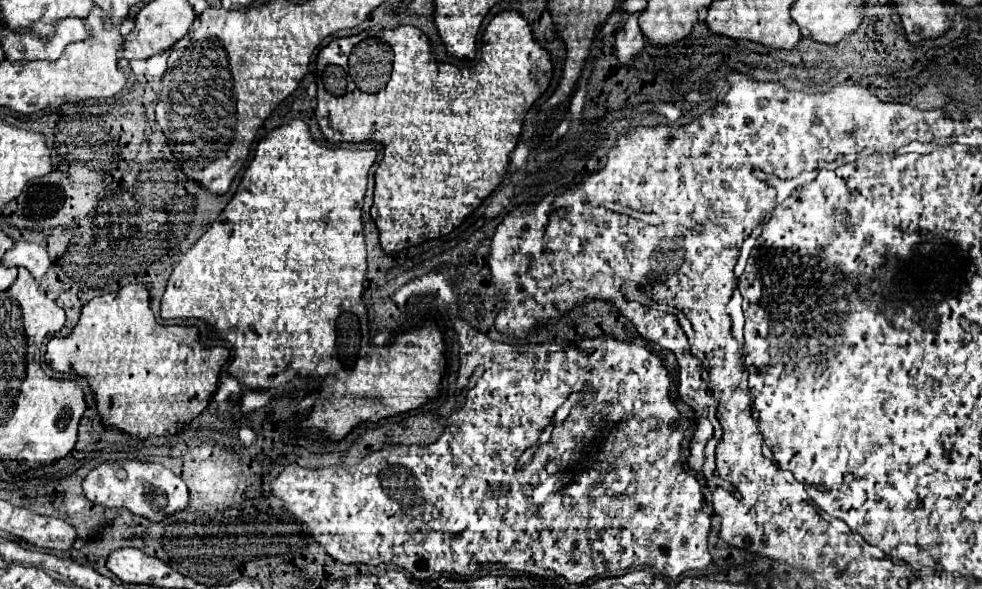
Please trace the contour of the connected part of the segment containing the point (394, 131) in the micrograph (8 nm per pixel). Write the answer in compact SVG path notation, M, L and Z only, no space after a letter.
M501 11L497 13L491 23L487 25L483 33L483 45L481 45L481 65L473 65L473 69L459 69L451 63L441 63L431 53L431 43L427 37L423 37L421 29L413 25L399 25L395 29L365 29L357 35L349 37L337 37L329 45L325 45L317 55L317 109L315 117L323 131L323 135L329 141L377 141L383 143L383 159L377 167L377 179L375 179L375 203L371 207L371 217L379 229L381 235L381 247L385 253L397 253L401 249L407 249L411 245L419 245L427 239L437 239L441 235L451 233L467 215L473 213L475 207L481 205L481 201L501 183L501 179L507 173L509 167L509 155L515 149L523 119L529 111L529 107L537 101L537 97L549 87L553 75L553 63L547 49L543 49L533 33L531 25L527 25L527 19L519 11Z

